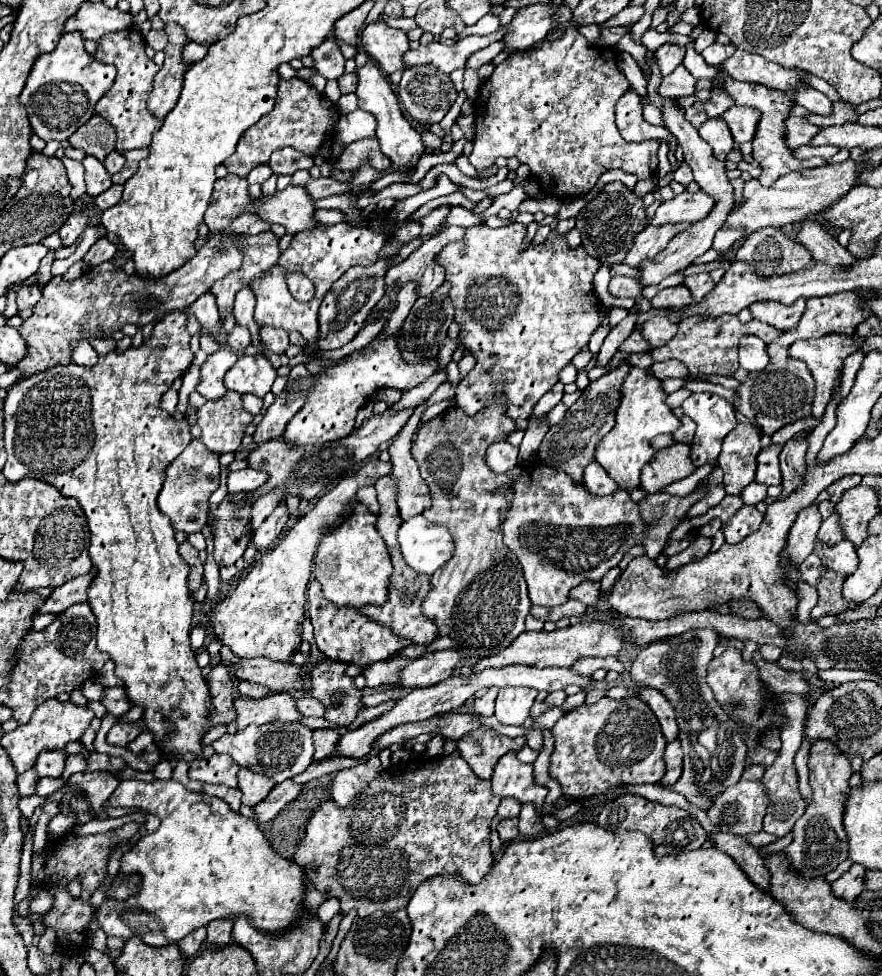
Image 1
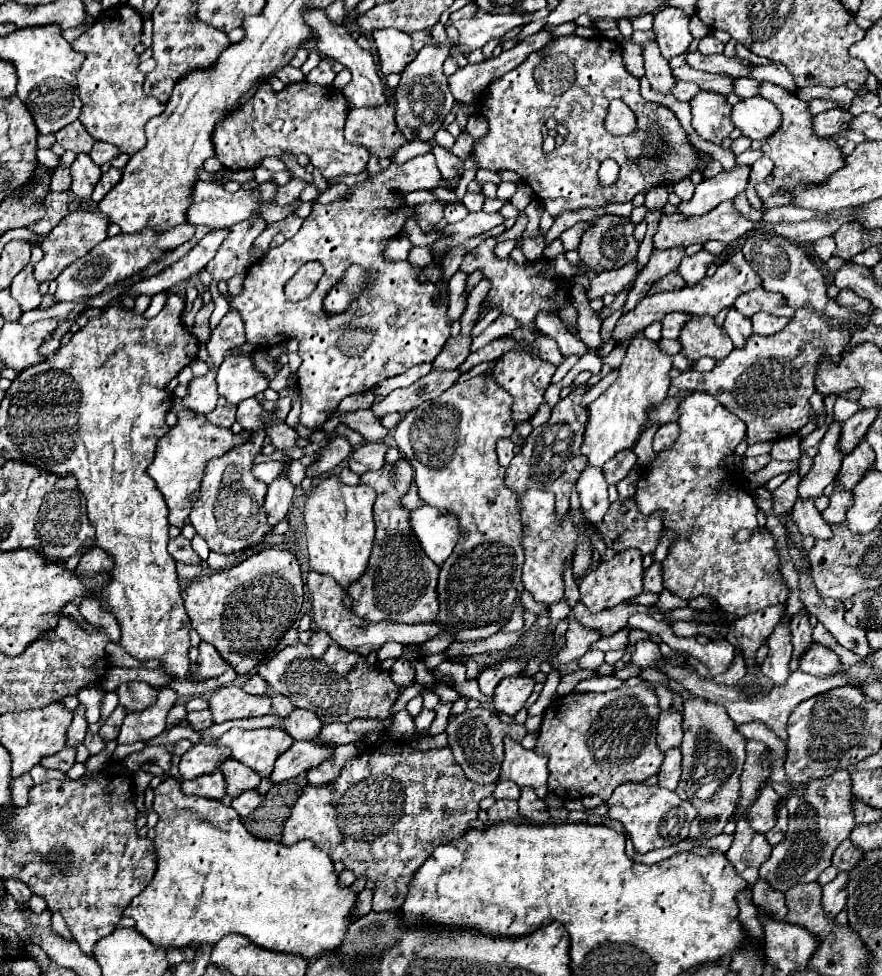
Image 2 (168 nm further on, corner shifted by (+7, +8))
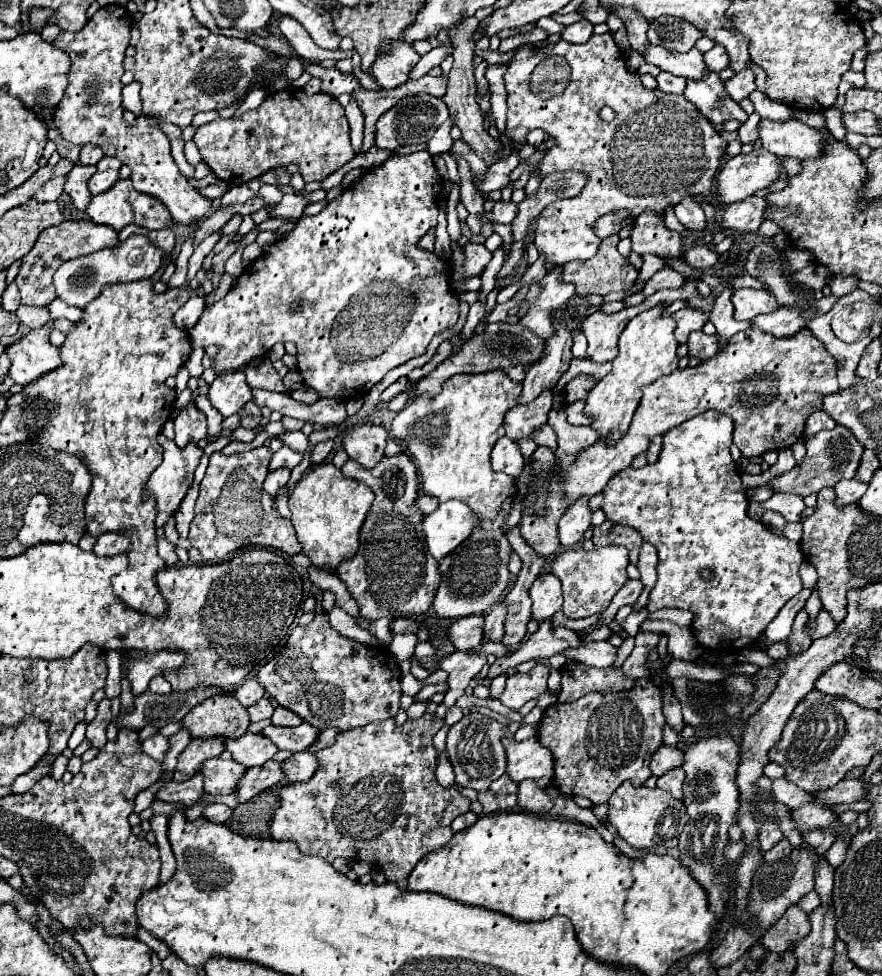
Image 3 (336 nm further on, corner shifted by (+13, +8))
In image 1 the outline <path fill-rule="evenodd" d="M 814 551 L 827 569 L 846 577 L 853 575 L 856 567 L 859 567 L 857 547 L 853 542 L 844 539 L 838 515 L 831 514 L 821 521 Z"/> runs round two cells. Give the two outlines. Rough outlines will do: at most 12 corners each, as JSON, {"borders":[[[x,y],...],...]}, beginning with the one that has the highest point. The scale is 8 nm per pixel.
{"borders":[[[838,515],[821,521],[816,543],[835,546],[844,540]],[[849,540],[835,546],[816,543],[827,569],[846,577],[859,567],[857,547]]]}

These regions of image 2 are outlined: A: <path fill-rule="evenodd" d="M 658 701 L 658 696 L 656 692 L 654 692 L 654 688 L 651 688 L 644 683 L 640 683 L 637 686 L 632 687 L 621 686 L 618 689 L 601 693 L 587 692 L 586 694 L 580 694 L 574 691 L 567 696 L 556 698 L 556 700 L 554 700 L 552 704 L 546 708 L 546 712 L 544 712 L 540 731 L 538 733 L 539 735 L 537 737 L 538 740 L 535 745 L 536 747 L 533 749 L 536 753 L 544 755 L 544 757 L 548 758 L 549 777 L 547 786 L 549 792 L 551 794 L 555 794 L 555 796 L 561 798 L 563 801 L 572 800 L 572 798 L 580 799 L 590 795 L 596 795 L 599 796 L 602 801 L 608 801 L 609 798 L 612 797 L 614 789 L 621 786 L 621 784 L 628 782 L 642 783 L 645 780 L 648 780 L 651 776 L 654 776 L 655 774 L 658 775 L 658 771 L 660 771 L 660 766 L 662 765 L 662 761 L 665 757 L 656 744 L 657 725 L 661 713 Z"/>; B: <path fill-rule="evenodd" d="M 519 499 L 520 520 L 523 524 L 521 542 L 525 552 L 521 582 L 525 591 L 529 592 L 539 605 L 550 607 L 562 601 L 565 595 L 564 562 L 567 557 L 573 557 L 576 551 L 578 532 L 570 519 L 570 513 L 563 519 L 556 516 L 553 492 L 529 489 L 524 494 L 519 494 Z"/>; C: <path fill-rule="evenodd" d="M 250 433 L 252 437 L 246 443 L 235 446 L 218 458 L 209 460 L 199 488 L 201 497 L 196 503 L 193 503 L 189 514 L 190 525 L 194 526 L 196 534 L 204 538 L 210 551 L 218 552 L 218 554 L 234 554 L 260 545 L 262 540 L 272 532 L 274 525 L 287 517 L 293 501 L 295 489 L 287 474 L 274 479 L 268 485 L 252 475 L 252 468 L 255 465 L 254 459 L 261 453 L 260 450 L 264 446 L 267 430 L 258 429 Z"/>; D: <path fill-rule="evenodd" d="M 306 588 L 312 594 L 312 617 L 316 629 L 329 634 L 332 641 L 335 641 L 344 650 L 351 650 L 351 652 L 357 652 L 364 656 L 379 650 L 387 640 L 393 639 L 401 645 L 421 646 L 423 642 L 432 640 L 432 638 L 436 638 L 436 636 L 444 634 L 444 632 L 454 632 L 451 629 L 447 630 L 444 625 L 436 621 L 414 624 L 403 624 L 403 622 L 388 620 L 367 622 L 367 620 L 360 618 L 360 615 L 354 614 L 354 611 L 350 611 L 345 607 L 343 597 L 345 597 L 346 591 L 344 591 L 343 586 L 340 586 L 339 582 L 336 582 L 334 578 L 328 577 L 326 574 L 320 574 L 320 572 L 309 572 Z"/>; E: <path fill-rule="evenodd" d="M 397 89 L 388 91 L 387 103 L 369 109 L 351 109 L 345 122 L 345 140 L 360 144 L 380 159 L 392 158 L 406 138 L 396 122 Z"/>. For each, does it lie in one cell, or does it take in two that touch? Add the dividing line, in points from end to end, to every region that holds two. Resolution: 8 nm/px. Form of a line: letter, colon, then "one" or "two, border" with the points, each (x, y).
A: one
B: one
C: two, border (267, 485), (263, 507), (267, 514), (267, 521), (273, 525)
D: one
E: one

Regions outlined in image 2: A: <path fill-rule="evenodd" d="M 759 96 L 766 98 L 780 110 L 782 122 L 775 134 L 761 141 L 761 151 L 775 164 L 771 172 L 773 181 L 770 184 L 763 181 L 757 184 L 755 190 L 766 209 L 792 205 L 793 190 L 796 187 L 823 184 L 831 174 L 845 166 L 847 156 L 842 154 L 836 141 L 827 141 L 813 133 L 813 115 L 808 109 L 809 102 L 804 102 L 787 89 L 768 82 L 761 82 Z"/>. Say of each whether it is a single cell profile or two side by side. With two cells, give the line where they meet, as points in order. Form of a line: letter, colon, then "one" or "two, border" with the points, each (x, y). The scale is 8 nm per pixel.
A: one

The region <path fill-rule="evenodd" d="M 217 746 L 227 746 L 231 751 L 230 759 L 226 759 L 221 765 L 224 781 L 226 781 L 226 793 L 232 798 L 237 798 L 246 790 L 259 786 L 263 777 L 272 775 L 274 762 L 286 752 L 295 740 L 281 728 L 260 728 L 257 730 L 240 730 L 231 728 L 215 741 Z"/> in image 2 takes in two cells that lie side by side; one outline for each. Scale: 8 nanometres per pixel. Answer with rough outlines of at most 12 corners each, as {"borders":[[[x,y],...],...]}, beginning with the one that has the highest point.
{"borders":[[[234,727],[215,742],[266,777],[295,740],[281,728]],[[231,757],[222,763],[226,793],[237,798],[263,778]]]}

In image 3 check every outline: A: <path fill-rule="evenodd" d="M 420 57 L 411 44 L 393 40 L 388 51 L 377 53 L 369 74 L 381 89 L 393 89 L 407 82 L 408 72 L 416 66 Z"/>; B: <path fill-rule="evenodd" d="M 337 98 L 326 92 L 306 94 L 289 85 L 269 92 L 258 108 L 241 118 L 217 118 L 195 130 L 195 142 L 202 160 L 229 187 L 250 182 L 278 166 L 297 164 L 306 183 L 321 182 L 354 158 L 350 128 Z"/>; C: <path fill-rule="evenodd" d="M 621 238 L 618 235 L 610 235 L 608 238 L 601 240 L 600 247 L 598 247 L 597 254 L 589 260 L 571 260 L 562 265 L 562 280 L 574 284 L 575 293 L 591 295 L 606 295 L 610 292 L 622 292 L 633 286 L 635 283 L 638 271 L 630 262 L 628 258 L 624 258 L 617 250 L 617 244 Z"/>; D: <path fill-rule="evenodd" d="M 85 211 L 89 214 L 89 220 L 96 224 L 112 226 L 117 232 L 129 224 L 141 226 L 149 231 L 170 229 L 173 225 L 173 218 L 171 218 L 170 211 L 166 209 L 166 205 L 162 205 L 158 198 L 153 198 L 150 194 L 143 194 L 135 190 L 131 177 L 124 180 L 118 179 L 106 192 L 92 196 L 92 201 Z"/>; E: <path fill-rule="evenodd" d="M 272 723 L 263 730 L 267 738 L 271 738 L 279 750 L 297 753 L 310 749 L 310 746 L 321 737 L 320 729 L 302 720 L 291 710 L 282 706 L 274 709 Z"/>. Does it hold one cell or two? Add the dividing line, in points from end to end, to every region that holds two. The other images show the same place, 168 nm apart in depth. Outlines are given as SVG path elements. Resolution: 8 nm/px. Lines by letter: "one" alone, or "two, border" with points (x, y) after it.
A: one
B: one
C: one
D: one
E: two, border (304, 721), (295, 726), (276, 726), (271, 724)

